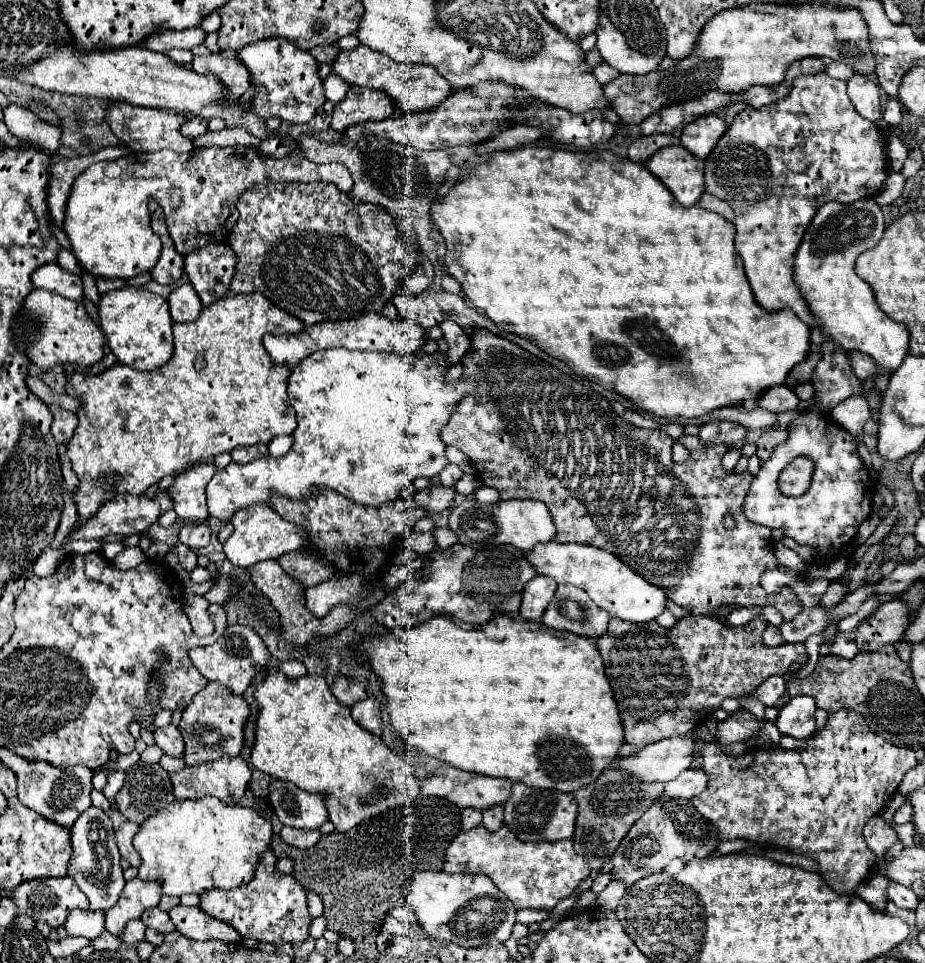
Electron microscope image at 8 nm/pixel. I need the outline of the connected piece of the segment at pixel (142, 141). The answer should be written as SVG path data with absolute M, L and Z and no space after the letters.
M115 102L115 104L111 104L107 122L109 122L113 134L121 142L125 142L133 152L157 152L157 150L167 148L177 154L183 154L183 152L193 150L193 140L189 140L181 134L181 126L187 122L187 116L177 114L177 112L167 112L161 108L131 106L127 102Z

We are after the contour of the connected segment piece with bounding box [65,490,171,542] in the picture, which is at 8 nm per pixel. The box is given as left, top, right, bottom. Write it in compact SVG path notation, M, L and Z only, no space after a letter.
M157 492L155 494L155 500L147 500L145 496L117 496L117 500L109 500L107 504L103 504L95 514L93 518L79 526L77 530L73 530L65 540L97 540L97 538L103 538L103 536L109 536L109 534L119 534L119 536L129 536L129 534L143 534L151 524L157 522L159 514L163 510L169 510L171 508L171 498L169 498L169 492Z

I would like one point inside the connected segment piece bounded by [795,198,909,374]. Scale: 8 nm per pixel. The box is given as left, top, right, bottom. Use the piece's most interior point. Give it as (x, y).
(845, 306)

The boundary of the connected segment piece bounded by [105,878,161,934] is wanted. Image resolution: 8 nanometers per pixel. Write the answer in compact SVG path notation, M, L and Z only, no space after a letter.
M139 878L129 880L125 884L125 890L123 890L119 902L105 914L105 930L109 930L111 934L123 932L123 928L129 920L141 918L141 914L147 908L153 908L159 904L159 898L161 898L159 884L143 882Z

